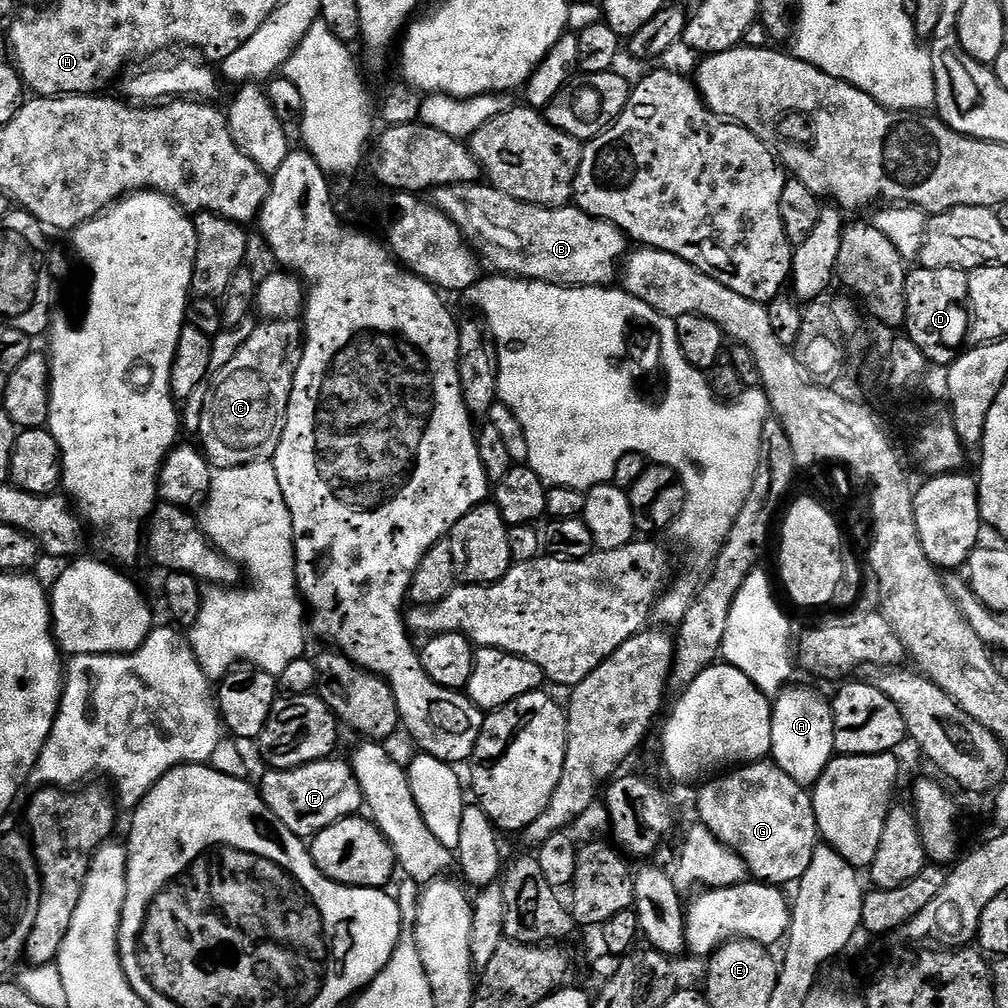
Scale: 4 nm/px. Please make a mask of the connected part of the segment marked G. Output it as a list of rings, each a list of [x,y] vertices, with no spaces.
[[[773,762],[745,763],[725,771],[712,781],[713,784],[706,785],[696,800],[696,808],[700,811],[699,823],[706,825],[730,851],[737,852],[744,859],[753,881],[773,886],[795,885],[799,882],[810,866],[810,858],[814,858],[820,836],[811,791]]]

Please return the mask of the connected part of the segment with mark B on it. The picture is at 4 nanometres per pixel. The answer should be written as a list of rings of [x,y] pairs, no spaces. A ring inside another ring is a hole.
[[[484,182],[455,184],[453,188],[438,188],[434,203],[460,227],[461,233],[477,249],[485,248],[496,259],[495,271],[521,280],[541,280],[547,284],[563,284],[573,288],[600,288],[613,283],[618,276],[618,262],[625,259],[630,241],[618,226],[594,218],[578,207],[543,208],[510,198]]]

